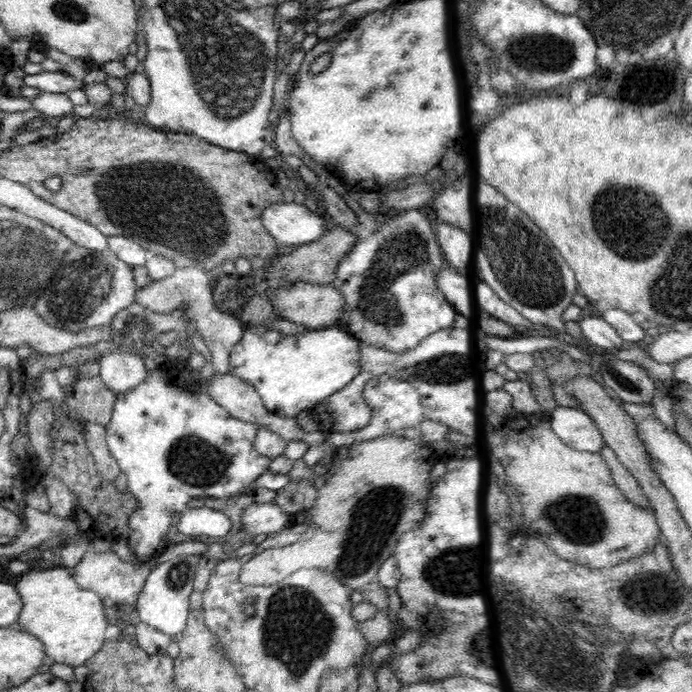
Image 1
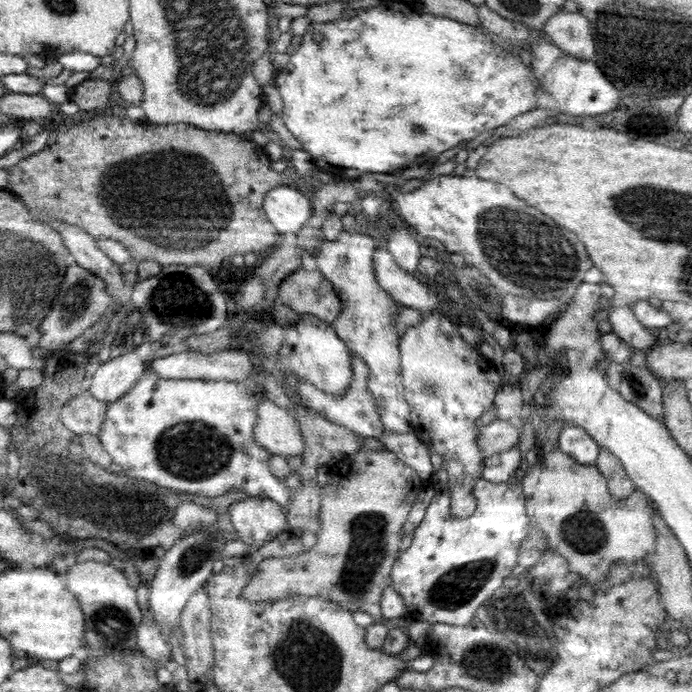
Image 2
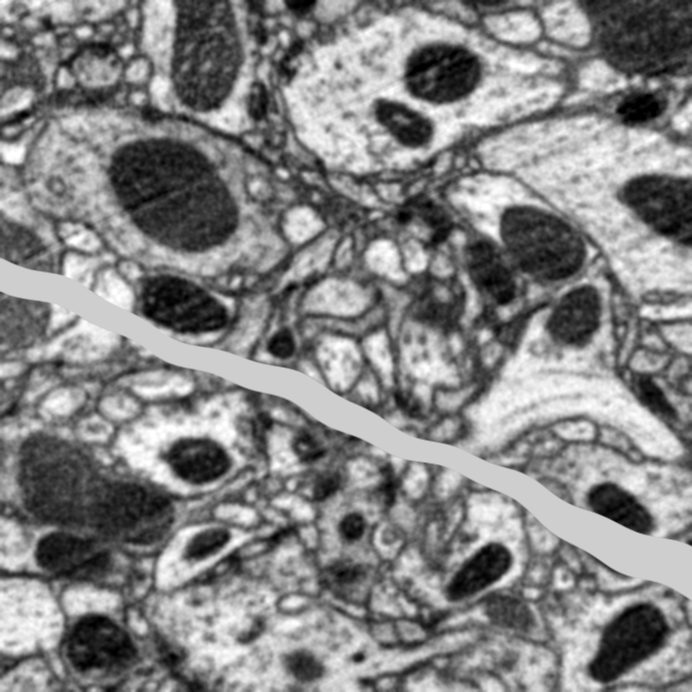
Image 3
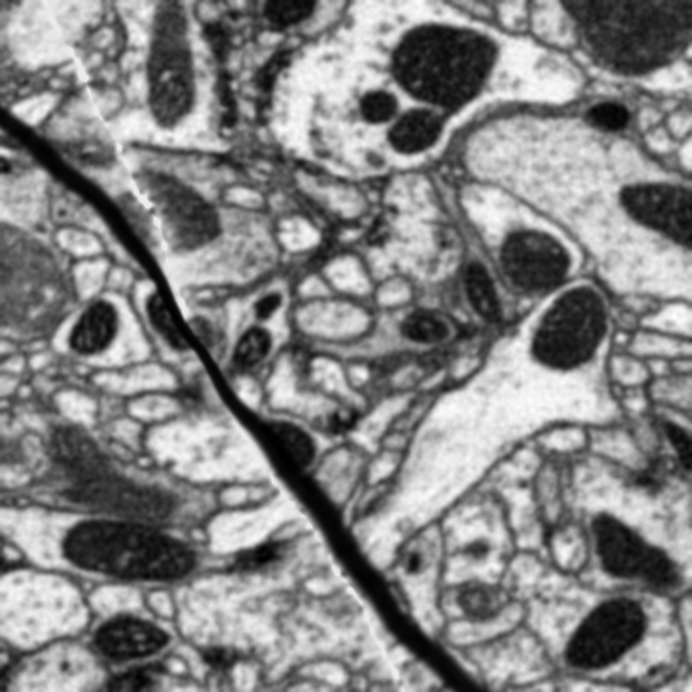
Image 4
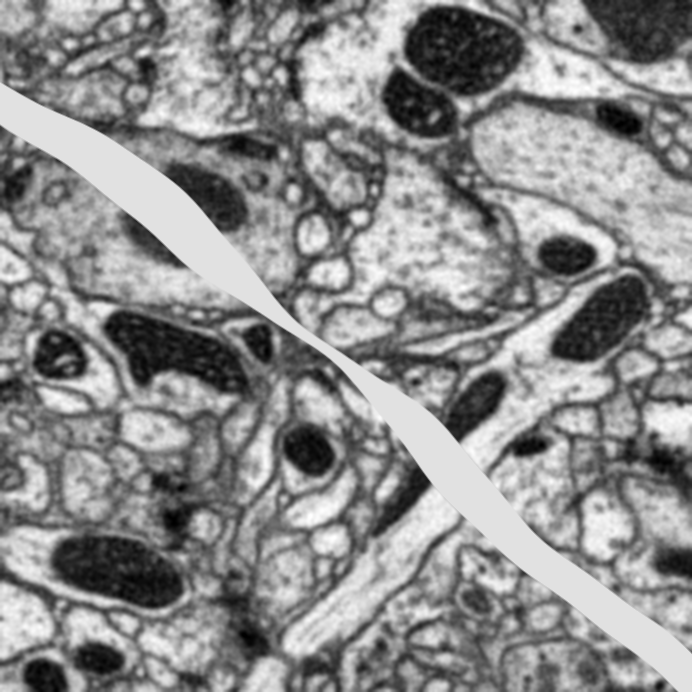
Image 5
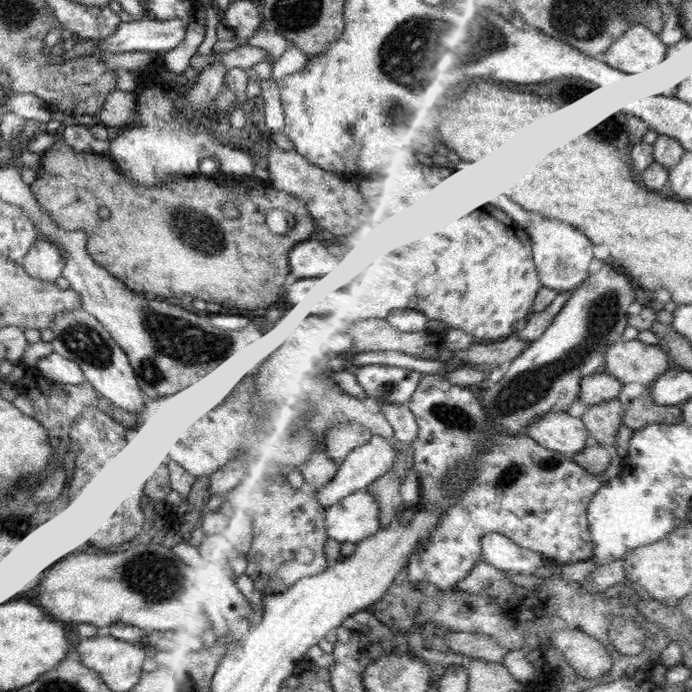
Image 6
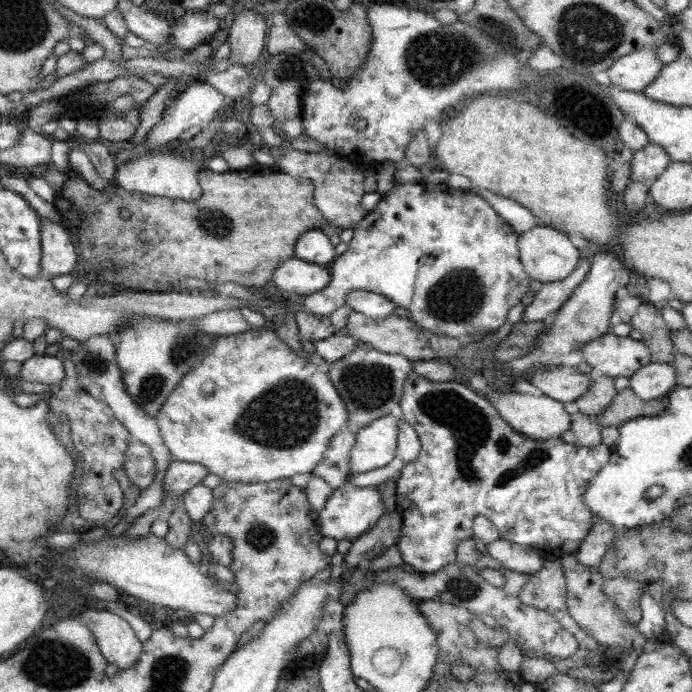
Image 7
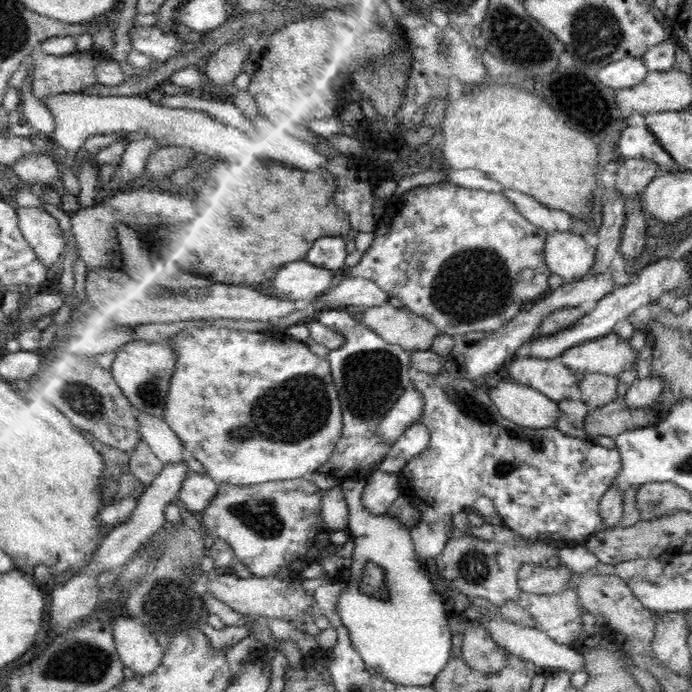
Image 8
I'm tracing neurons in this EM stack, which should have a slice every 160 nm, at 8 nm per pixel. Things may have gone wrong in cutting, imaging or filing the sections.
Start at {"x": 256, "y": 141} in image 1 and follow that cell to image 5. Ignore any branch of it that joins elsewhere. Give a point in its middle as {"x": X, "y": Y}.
{"x": 192, "y": 93}

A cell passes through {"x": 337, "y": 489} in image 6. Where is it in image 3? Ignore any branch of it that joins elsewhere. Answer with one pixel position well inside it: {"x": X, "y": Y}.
{"x": 197, "y": 548}

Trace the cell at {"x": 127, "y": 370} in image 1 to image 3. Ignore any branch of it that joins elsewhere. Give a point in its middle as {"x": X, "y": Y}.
{"x": 116, "y": 405}

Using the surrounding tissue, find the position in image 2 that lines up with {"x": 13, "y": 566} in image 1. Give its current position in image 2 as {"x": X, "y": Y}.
{"x": 4, "y": 564}

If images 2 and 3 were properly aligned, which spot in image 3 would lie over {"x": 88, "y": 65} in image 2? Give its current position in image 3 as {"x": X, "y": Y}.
{"x": 95, "y": 34}

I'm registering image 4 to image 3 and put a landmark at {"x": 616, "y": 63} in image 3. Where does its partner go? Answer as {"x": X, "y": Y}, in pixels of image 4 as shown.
{"x": 595, "y": 64}

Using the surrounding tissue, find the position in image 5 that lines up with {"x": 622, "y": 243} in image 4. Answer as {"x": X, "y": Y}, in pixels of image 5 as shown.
{"x": 664, "y": 238}

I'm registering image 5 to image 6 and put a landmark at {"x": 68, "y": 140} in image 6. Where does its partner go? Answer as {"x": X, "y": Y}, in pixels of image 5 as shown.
{"x": 50, "y": 170}

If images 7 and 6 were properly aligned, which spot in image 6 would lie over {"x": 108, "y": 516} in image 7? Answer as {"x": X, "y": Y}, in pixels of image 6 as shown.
{"x": 120, "y": 544}

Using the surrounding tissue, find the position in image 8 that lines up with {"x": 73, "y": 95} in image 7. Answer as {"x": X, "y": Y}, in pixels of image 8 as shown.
{"x": 56, "y": 101}

